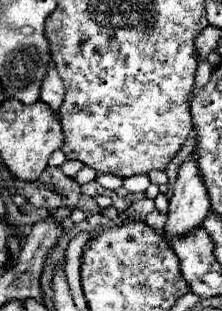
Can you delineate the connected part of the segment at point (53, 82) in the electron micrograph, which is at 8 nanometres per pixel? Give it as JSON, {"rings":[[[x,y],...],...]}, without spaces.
{"rings":[[[51,61],[47,65],[47,79],[43,79],[43,89],[41,89],[41,101],[51,105],[53,111],[59,111],[59,105],[63,101],[63,81],[57,77],[55,63]]]}

